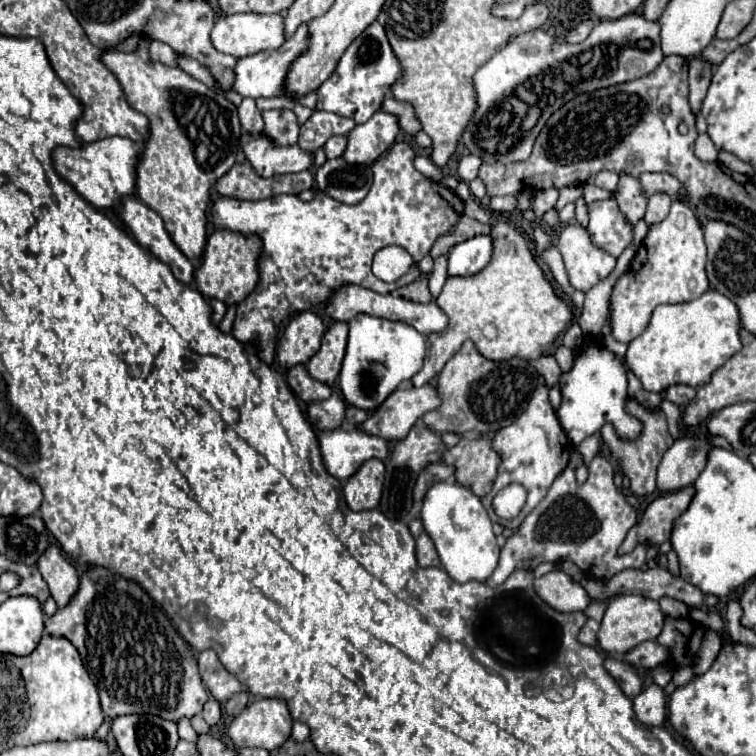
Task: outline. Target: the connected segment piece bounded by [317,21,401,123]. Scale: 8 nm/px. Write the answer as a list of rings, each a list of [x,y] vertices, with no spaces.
[[[375,21],[347,47],[337,63],[335,73],[317,89],[317,109],[351,117],[355,123],[365,123],[375,111],[379,111],[381,101],[389,93],[389,87],[399,77],[401,65],[391,51],[385,29]]]

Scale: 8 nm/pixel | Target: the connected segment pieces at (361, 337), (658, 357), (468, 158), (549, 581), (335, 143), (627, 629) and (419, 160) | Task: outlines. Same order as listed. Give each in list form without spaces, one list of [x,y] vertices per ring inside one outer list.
[[[367,313],[355,315],[349,321],[349,343],[339,373],[341,395],[349,405],[373,411],[389,393],[403,381],[409,381],[423,365],[425,337],[411,325],[401,321],[389,321]]]
[[[709,289],[689,303],[659,305],[653,311],[647,329],[629,343],[625,361],[645,391],[661,393],[677,383],[701,387],[709,383],[715,369],[741,349],[737,331],[737,305],[715,289]]]
[[[465,155],[465,157],[461,157],[461,161],[459,161],[459,169],[457,169],[459,177],[465,179],[465,181],[475,179],[479,163],[481,163],[481,161],[479,161],[475,155]]]
[[[551,571],[539,579],[535,579],[535,591],[537,595],[555,611],[559,613],[573,613],[573,611],[585,611],[591,603],[589,595],[585,595],[585,589],[581,583],[573,581],[563,571]]]
[[[333,135],[333,139],[327,139],[327,143],[325,143],[323,149],[325,149],[327,159],[335,159],[335,157],[341,157],[343,155],[345,147],[347,147],[347,137]]]
[[[619,595],[615,601],[609,603],[605,617],[601,621],[601,629],[597,633],[597,641],[599,647],[607,653],[615,653],[615,655],[623,655],[627,653],[631,647],[649,641],[649,639],[657,639],[659,633],[663,631],[663,613],[659,609],[659,603],[643,597],[643,595]]]
[[[421,155],[415,157],[415,163],[413,165],[417,167],[417,171],[421,171],[425,177],[429,177],[433,181],[439,181],[443,177],[443,171],[431,159],[427,159],[427,157],[421,157]]]

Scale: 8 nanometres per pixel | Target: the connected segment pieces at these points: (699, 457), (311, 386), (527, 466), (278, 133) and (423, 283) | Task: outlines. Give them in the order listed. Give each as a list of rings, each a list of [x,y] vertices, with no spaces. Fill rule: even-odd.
[[[677,439],[665,451],[657,469],[657,489],[663,493],[693,485],[707,463],[707,441]]]
[[[297,365],[287,373],[287,383],[295,397],[303,403],[319,403],[331,395],[331,387],[311,379],[303,365]]]
[[[537,385],[537,391],[533,391],[531,399],[529,399],[529,407],[515,419],[513,425],[507,425],[503,427],[501,431],[497,431],[493,435],[493,451],[497,451],[497,455],[501,457],[501,463],[499,463],[499,469],[497,469],[497,477],[493,481],[493,489],[489,495],[485,495],[481,499],[481,503],[485,505],[489,517],[493,523],[501,523],[503,527],[509,527],[509,529],[517,529],[521,525],[521,521],[529,515],[529,511],[533,511],[533,507],[537,507],[537,503],[545,497],[545,493],[549,491],[553,479],[567,467],[567,461],[569,461],[569,455],[573,451],[573,445],[571,441],[567,439],[565,431],[561,429],[559,425],[559,419],[547,399],[547,385]],[[509,483],[521,483],[521,485],[529,485],[529,497],[527,497],[527,503],[523,507],[523,511],[511,519],[511,521],[505,521],[505,519],[499,519],[493,509],[491,509],[491,501],[493,497],[497,495],[499,489],[507,487]]]
[[[277,109],[277,111],[263,111],[265,121],[265,135],[279,147],[295,145],[299,135],[297,117],[289,109]]]
[[[421,275],[419,279],[415,279],[413,283],[405,285],[405,287],[399,287],[393,291],[393,295],[397,297],[403,297],[403,299],[409,299],[409,301],[417,301],[417,303],[429,303],[433,297],[429,293],[429,287],[427,287],[427,277]]]

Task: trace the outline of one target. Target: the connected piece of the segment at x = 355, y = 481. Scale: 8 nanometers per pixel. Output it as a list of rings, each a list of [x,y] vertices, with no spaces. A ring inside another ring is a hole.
[[[369,459],[367,463],[363,463],[361,469],[345,481],[343,495],[347,505],[353,511],[375,509],[381,499],[383,477],[385,477],[385,465],[379,459]]]

